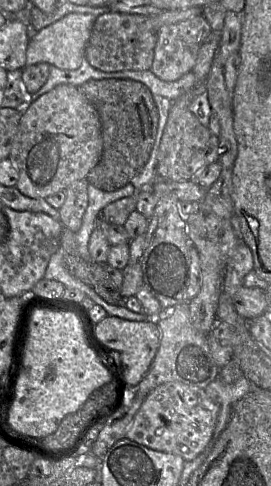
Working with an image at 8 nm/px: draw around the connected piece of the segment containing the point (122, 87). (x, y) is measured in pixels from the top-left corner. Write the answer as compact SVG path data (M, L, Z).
M129 79L89 80L78 89L95 111L101 139L101 153L84 180L100 190L116 190L128 184L149 159L157 133L157 126L152 127L152 94Z

